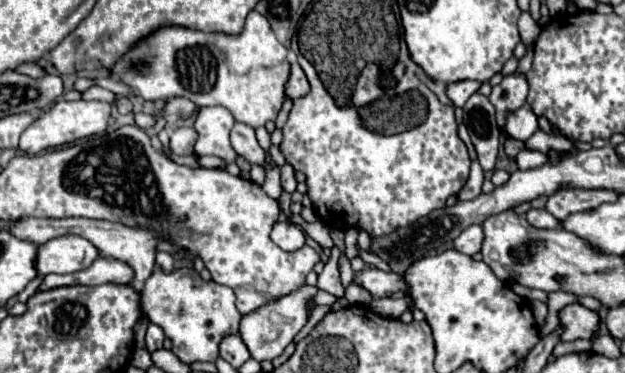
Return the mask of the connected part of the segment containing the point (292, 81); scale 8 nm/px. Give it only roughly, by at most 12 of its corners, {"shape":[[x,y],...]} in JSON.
{"shape":[[290,52],[292,68],[286,82],[290,100],[306,96],[310,84],[306,80],[296,54]]}

